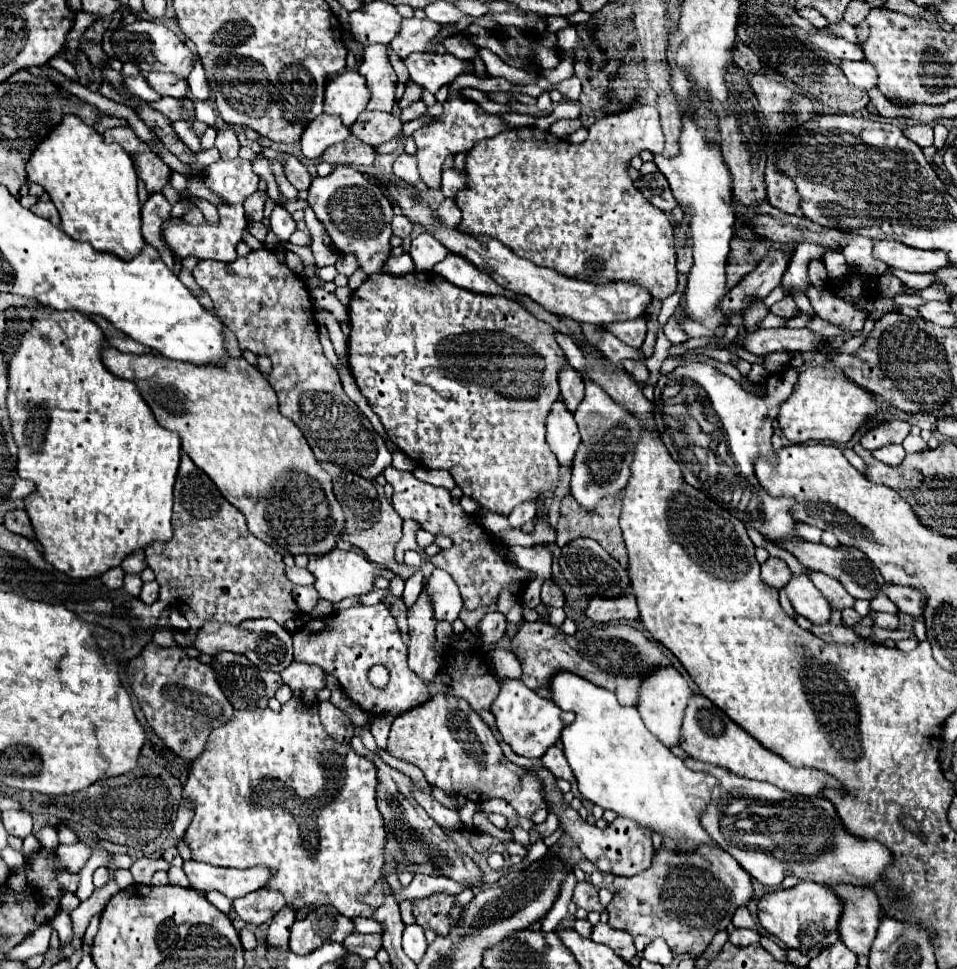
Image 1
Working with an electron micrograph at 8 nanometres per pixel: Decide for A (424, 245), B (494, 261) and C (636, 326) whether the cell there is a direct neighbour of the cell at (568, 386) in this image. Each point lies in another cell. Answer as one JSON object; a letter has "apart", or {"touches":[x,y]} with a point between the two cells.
{"A":"apart","B":"apart","C":"apart"}

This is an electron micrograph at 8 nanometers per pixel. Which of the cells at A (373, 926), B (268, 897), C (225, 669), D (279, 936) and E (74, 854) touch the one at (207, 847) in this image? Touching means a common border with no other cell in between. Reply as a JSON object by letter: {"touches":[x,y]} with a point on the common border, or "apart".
{"A":{"touches":[361,917]},"B":{"touches":[278,892]},"C":{"touches":[250,708]},"D":{"touches":[290,908]},"E":"apart"}

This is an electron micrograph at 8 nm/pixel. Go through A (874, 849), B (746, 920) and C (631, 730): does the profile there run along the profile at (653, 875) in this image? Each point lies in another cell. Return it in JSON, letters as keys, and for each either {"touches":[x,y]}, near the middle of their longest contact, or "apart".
{"A":{"touches":[734,860]},"B":{"touches":[736,911]},"C":{"touches":[686,851]}}

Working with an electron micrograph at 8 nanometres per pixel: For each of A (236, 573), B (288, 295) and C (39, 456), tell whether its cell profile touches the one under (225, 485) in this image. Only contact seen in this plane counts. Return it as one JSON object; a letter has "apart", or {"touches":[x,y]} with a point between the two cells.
{"A":{"touches":[230,502]},"B":{"touches":[292,421]},"C":{"touches":[142,397]}}

